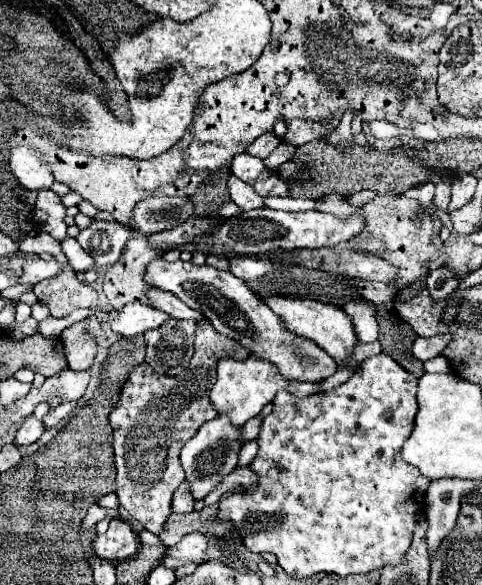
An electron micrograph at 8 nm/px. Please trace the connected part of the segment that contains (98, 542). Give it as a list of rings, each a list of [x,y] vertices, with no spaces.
[[[112,519],[106,533],[98,533],[92,541],[92,551],[98,559],[106,561],[124,561],[134,557],[138,551],[138,541],[128,523]]]

